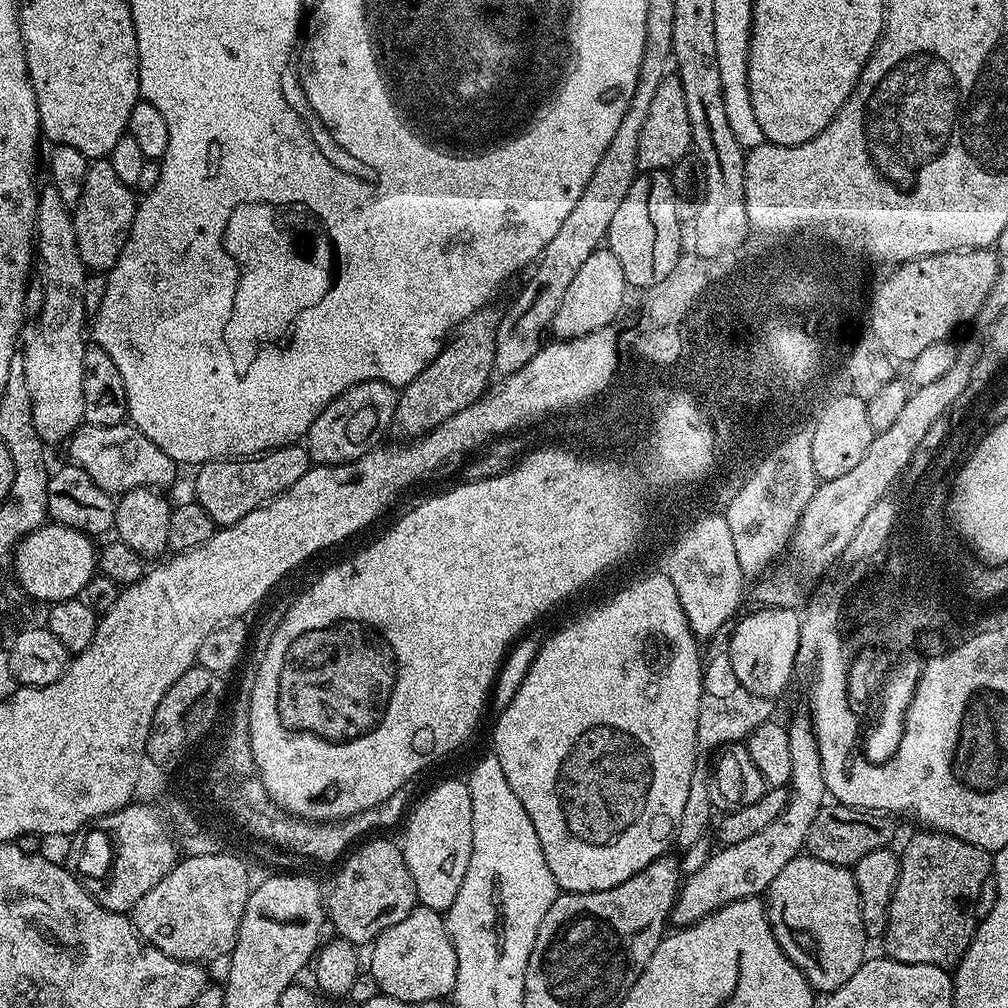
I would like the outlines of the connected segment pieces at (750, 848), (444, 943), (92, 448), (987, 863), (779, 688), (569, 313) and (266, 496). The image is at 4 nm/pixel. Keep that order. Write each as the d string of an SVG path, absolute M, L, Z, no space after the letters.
M811 715L796 716L792 721L787 721L786 727L790 734L792 762L789 804L778 814L778 818L770 823L770 826L763 827L758 834L753 834L736 845L721 847L719 849L721 852L713 851L702 870L689 875L683 881L670 917L673 925L693 924L714 914L730 902L767 893L770 882L778 878L786 862L790 862L805 851L806 834L810 830L810 822L814 822L816 811L824 807L828 787L822 778L816 729L812 726Z
M418 906L398 926L390 926L373 940L370 945L372 951L372 977L378 982L381 993L390 998L398 998L398 1002L430 1002L451 997L456 991L456 955L452 940L448 936L448 928L444 925L444 916L439 912Z
M85 422L77 428L73 436L68 437L67 448L67 459L86 470L86 474L90 474L98 487L113 494L123 494L135 488L164 490L167 489L167 484L176 480L176 461L158 450L158 446L154 446L154 442L146 438L146 434L142 434L128 422L114 426L98 426Z
M920 830L908 840L904 853L899 853L900 877L892 891L886 927L882 937L884 948L891 959L907 964L929 964L949 970L955 969L966 954L976 933L978 923L976 903L984 892L984 883L992 876L993 853L982 850L957 836L935 830Z
M771 605L762 606L746 615L735 627L731 629L726 651L731 664L732 676L736 684L742 686L745 693L762 697L768 700L776 700L782 695L794 672L796 660L799 659L801 626L803 619L801 613L792 606Z
M607 247L597 248L594 254L590 254L590 258L586 258L586 263L566 289L566 294L558 305L558 314L554 314L552 319L551 335L557 340L573 340L599 328L609 327L624 304L624 292L628 291L629 286L618 258L614 258Z
M303 443L285 444L283 448L274 448L270 452L257 454L251 458L225 458L223 460L207 460L199 465L196 472L195 503L210 514L217 526L237 524L246 514L255 508L281 496L310 467L308 449Z

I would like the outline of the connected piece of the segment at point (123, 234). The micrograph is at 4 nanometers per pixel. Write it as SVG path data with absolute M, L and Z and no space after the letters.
M107 158L89 163L86 182L82 186L82 198L78 198L72 212L78 254L85 269L106 274L116 265L118 254L122 254L122 246L130 234L137 203L137 193L124 184L118 174L114 174L114 166L110 166Z

